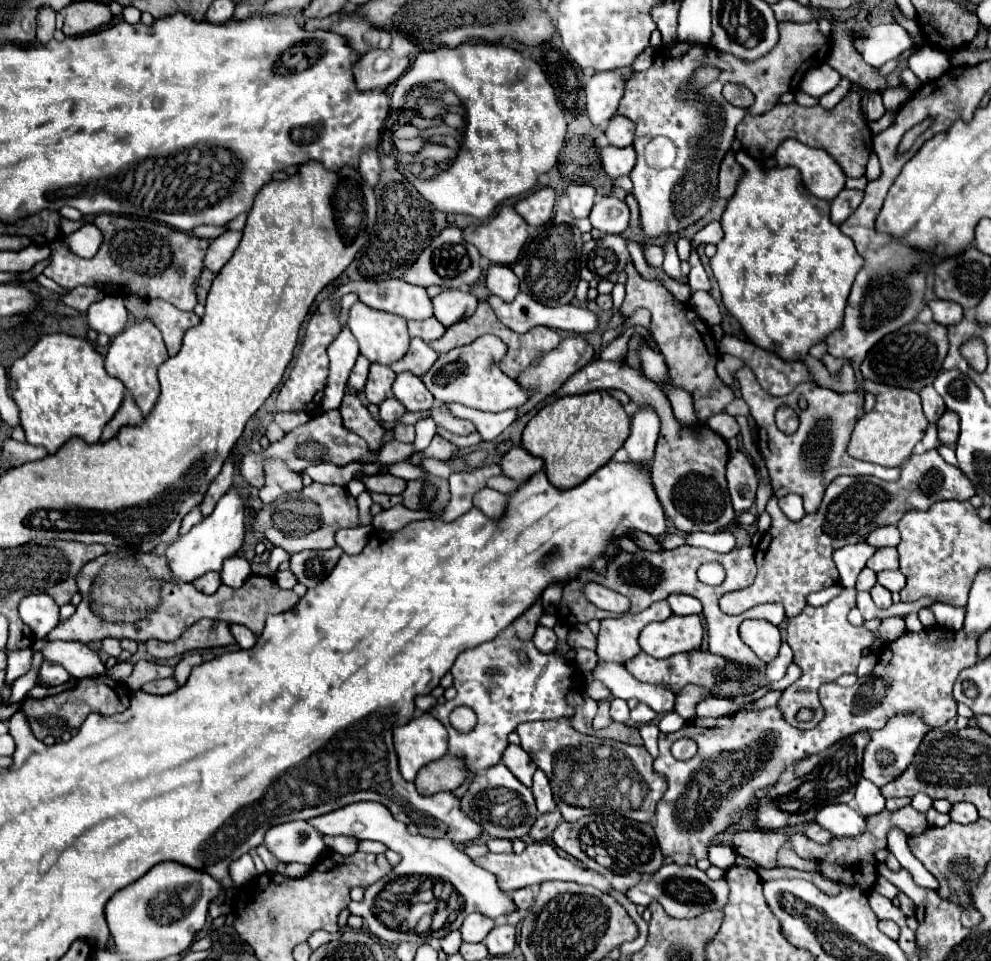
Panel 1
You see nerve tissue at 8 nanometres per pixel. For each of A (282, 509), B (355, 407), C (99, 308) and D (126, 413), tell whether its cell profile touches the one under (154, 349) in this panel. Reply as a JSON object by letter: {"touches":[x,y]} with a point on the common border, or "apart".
{"A":"apart","B":"apart","C":{"touches":[118,333]},"D":{"touches":[136,404]}}

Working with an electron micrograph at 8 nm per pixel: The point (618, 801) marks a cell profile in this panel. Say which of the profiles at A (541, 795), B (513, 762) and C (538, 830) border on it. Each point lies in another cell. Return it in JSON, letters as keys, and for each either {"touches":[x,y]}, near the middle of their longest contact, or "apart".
{"A":{"touches":[549,785]},"B":{"touches":[529,755]},"C":{"touches":[560,813]}}

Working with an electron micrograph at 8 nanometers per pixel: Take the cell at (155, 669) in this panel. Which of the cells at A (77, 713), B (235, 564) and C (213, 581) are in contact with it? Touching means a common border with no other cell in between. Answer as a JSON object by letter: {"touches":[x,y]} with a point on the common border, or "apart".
{"A":{"touches":[128,685]},"B":"apart","C":"apart"}

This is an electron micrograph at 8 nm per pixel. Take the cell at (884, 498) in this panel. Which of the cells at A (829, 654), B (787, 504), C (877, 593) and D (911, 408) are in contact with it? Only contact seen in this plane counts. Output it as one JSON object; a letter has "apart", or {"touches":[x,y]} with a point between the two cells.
{"A":{"touches":[797,615]},"B":{"touches":[786,515]},"C":"apart","D":{"touches":[906,459]}}

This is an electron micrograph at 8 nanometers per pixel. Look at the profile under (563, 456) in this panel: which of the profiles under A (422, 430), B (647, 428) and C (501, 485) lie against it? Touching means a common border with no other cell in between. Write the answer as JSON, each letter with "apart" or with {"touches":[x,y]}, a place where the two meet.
{"A":"apart","B":{"touches":[629,432]},"C":{"touches":[511,478]}}

